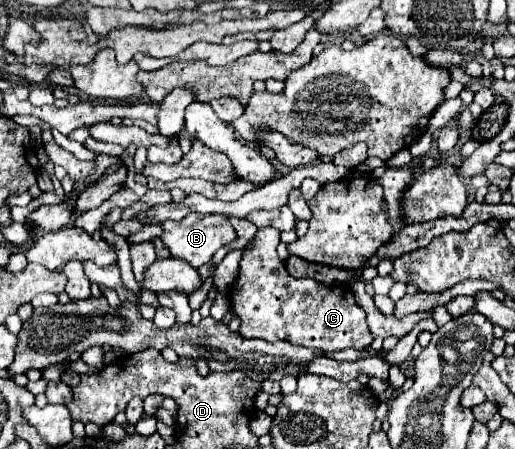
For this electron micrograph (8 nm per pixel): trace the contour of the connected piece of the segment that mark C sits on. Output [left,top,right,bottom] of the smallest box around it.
[229,227,373,351]

